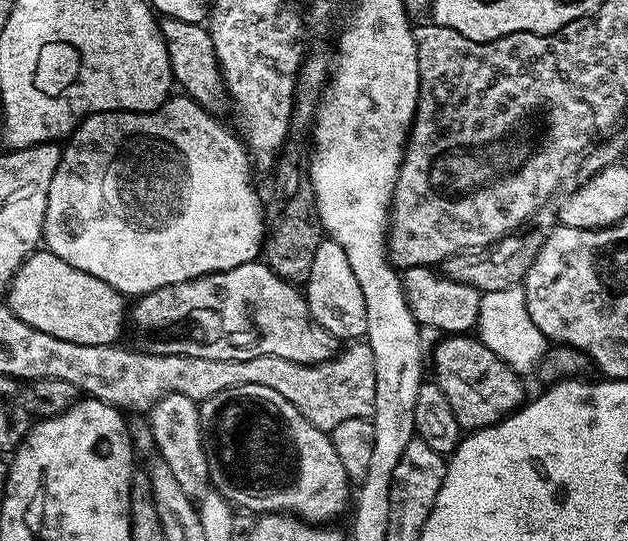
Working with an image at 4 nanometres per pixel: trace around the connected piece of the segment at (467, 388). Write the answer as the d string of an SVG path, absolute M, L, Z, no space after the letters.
M449 334L437 344L433 352L435 383L447 398L461 430L476 430L497 424L510 412L516 412L526 399L522 377L505 361L501 361L487 346L473 334Z

